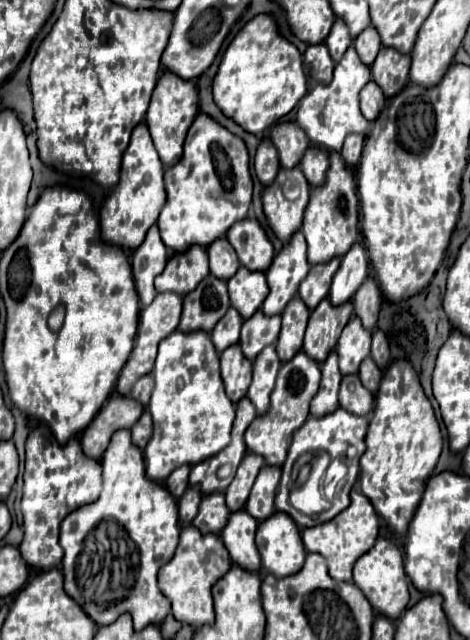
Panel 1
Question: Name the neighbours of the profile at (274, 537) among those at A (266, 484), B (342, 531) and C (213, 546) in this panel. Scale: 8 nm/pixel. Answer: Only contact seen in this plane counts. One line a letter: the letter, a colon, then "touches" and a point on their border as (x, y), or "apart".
A: touches (267, 516)
B: touches (302, 541)
C: apart

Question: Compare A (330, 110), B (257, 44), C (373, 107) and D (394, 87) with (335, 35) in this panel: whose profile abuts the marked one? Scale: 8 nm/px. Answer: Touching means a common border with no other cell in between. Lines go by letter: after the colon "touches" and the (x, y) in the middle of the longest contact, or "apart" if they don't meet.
A: touches (344, 53)
B: apart
C: apart
D: apart

